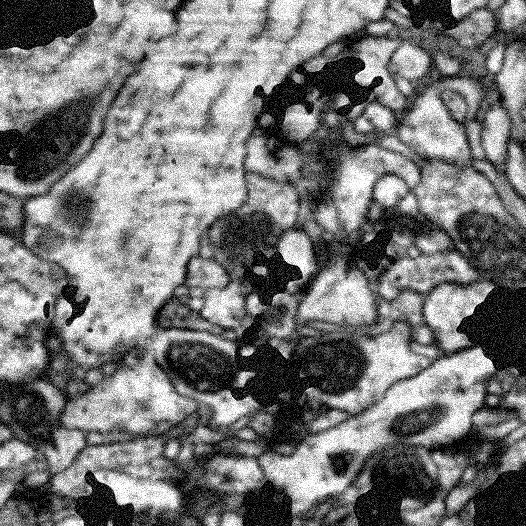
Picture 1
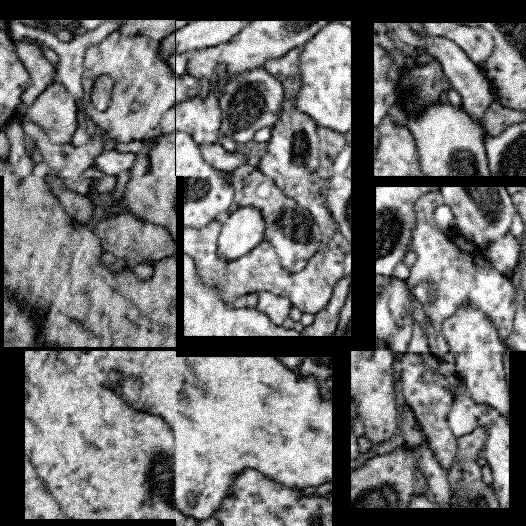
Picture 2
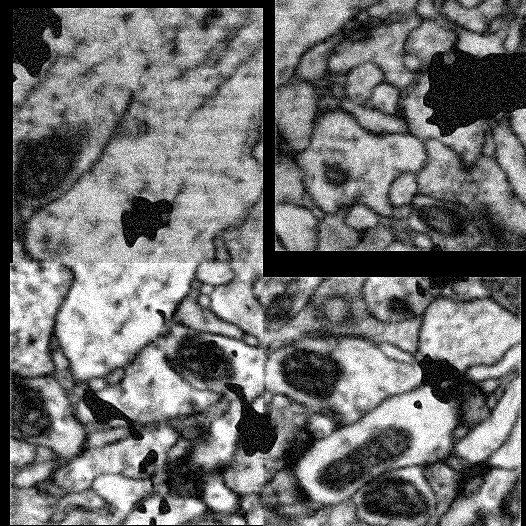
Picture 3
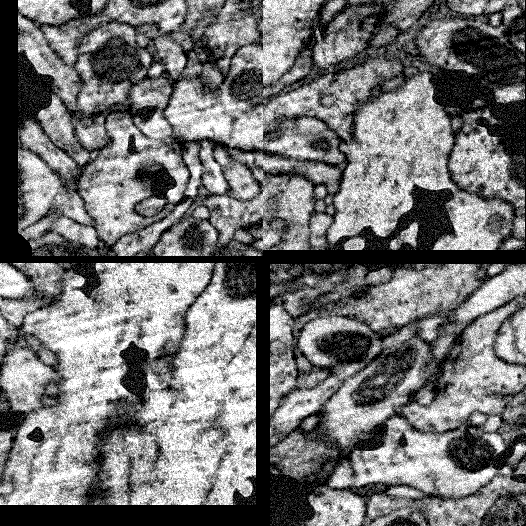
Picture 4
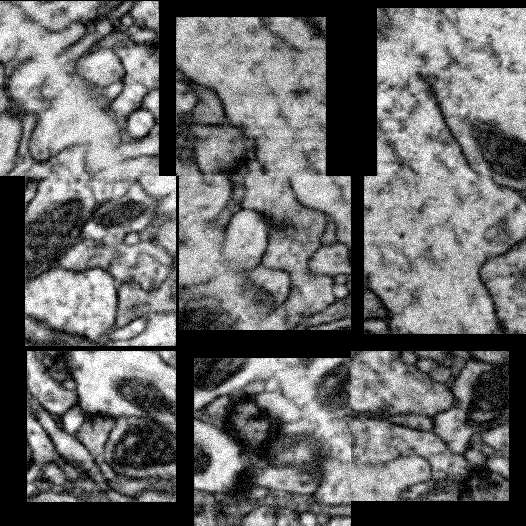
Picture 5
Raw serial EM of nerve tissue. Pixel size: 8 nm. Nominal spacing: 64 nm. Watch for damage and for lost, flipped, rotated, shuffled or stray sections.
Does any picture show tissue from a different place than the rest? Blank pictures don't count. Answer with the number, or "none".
none

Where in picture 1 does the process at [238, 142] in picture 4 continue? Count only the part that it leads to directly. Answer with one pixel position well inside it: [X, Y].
[342, 207]

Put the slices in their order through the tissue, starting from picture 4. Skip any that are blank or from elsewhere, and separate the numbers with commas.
4, 2, 3, 5, 1

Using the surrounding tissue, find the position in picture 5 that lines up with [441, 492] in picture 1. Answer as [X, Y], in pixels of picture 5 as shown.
[103, 458]

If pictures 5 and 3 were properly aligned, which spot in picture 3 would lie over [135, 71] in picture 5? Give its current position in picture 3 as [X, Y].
[393, 48]

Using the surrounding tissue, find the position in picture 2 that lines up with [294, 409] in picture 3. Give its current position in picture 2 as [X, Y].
[422, 246]

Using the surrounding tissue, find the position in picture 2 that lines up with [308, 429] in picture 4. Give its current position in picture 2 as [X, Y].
[450, 103]

